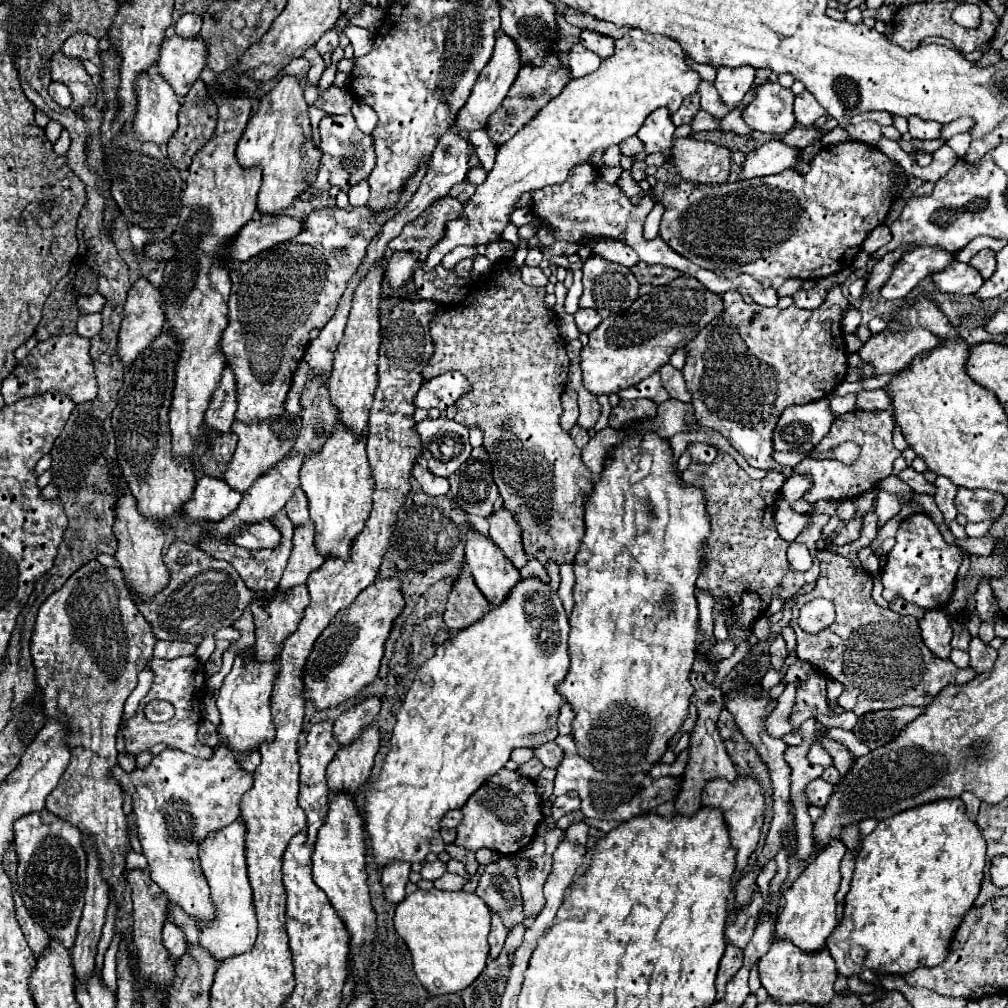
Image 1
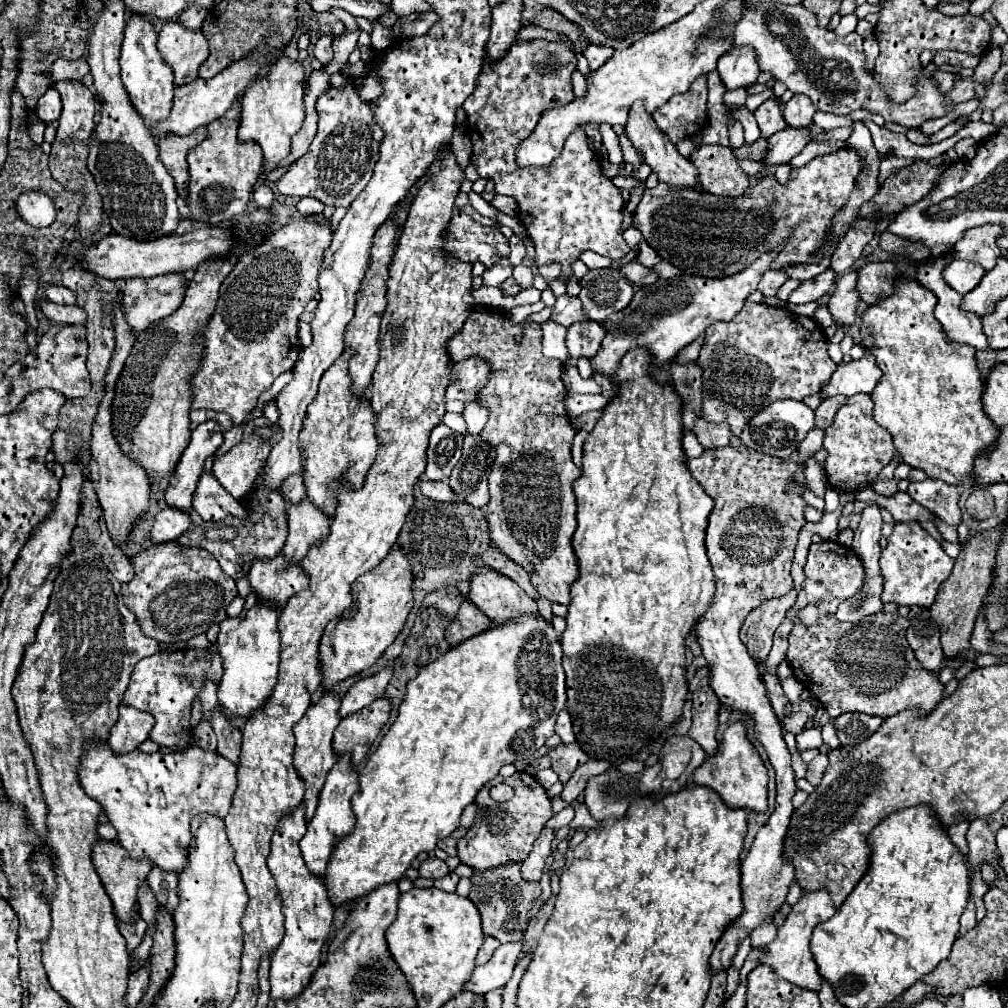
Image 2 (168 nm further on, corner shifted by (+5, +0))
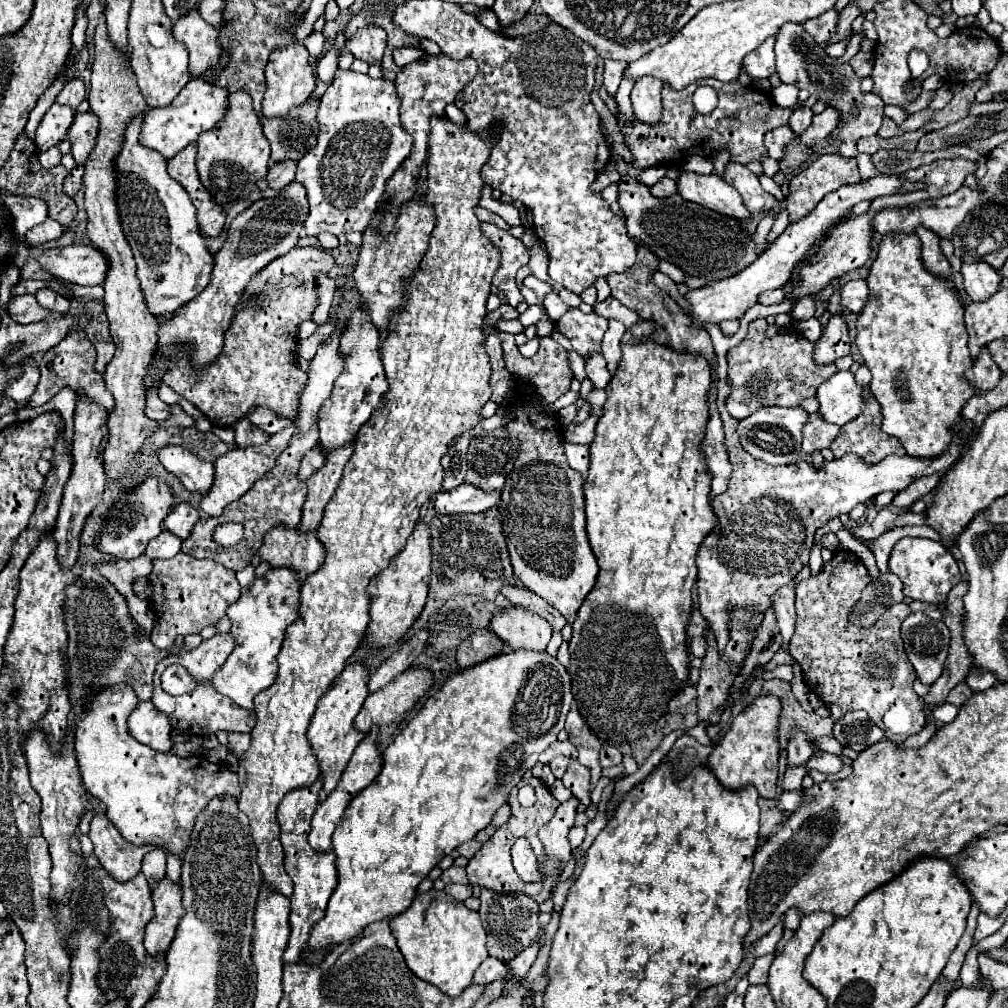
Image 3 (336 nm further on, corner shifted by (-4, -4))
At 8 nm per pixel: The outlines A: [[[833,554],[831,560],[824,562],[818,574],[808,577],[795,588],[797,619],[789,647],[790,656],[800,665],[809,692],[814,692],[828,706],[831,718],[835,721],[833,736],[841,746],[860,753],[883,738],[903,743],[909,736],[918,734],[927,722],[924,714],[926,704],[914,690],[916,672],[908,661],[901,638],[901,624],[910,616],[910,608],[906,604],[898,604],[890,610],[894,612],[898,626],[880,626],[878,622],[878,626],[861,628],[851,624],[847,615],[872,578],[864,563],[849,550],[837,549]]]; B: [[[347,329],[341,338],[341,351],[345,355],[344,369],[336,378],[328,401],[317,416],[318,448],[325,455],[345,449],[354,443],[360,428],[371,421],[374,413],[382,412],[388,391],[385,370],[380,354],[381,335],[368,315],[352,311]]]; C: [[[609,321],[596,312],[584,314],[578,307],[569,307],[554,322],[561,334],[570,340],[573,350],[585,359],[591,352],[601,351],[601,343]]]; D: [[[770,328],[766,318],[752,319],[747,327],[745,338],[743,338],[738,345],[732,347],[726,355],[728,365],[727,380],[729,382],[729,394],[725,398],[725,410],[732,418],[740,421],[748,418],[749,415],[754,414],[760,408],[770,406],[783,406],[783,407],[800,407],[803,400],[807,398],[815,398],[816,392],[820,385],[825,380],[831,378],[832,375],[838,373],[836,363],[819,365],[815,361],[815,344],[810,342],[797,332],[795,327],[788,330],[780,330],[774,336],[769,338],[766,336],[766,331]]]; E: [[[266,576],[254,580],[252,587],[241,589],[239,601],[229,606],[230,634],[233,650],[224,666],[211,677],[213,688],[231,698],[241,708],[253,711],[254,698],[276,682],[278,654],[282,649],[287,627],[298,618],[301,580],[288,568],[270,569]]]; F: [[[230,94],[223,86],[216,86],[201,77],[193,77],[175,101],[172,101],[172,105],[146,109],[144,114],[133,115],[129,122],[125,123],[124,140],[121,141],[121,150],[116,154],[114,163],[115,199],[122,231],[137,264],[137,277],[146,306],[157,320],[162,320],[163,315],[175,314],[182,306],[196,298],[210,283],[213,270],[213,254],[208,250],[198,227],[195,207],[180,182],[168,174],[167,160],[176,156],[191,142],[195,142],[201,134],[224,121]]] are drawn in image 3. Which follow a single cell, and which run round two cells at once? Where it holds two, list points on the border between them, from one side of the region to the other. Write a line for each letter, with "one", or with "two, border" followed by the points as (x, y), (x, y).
A: two, border (835, 721), (847, 711), (861, 708), (883, 731), (885, 737)
B: one
C: one
D: one
E: one
F: two, border (144, 114), (141, 133), (138, 139), (148, 148), (158, 152), (166, 161)

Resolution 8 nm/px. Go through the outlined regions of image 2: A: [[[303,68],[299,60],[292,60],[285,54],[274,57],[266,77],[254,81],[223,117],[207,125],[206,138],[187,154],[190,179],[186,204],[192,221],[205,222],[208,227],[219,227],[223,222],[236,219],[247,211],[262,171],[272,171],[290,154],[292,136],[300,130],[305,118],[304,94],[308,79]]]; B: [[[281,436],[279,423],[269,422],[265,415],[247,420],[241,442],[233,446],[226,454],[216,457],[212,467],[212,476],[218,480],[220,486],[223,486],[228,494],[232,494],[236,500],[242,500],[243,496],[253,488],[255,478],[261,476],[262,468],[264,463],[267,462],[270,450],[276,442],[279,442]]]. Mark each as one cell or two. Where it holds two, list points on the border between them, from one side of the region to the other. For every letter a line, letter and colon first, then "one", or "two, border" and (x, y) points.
A: two, border (240, 100), (237, 137), (244, 141), (253, 140), (259, 146), (264, 169)
B: one

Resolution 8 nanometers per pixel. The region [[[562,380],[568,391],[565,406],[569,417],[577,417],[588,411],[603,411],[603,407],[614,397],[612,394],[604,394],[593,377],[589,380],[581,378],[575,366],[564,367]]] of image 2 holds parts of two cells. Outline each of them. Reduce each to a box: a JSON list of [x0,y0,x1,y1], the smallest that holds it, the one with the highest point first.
[[562,365,603,395],[565,393,613,417]]

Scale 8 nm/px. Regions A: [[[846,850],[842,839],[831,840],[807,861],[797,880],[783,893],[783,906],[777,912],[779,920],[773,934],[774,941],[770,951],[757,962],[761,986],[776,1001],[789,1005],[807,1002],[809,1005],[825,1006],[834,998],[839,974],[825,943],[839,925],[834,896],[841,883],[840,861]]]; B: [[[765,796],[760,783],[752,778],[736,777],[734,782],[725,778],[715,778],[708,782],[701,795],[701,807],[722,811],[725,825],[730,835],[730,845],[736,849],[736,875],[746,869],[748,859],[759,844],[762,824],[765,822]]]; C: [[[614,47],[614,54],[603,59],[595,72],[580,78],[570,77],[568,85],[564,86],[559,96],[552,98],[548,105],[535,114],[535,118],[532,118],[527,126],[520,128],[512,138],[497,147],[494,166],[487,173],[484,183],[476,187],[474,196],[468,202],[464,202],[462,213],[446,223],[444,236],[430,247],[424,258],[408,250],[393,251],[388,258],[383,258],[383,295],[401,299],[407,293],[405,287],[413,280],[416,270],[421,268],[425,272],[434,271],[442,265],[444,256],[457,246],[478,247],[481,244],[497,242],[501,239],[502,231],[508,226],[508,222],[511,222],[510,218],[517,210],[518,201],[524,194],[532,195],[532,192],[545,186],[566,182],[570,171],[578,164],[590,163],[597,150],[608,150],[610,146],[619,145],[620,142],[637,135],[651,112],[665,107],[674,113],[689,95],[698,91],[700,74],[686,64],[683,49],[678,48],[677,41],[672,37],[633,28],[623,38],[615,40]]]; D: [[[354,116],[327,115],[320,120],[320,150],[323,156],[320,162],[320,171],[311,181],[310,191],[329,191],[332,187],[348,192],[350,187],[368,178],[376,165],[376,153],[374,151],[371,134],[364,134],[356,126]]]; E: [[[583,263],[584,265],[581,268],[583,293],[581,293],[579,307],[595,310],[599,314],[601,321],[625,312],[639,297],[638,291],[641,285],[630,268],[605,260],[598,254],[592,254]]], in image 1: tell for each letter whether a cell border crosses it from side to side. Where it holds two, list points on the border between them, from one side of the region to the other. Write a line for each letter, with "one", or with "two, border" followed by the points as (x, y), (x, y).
A: two, border (774, 940), (780, 937), (788, 938), (806, 951), (813, 951), (824, 947)
B: one
C: one
D: one
E: one

